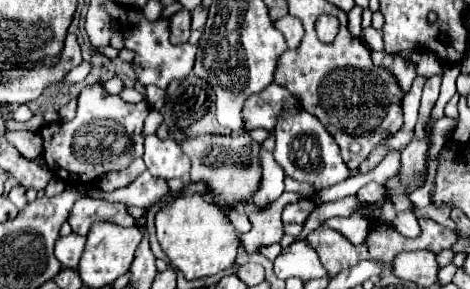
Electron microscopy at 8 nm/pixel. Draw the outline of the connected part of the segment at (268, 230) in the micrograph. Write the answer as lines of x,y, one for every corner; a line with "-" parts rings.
284,192
278,200
270,202
268,206
264,208
258,208
258,206
246,206
246,214
250,218
250,224
252,224
252,230
248,234
242,234
242,244
248,252
256,252
260,246
270,246
274,242
278,242
284,234
284,228
282,228
282,220
280,220
280,214
284,210
286,204
290,202
298,202
300,196
294,194
294,192

